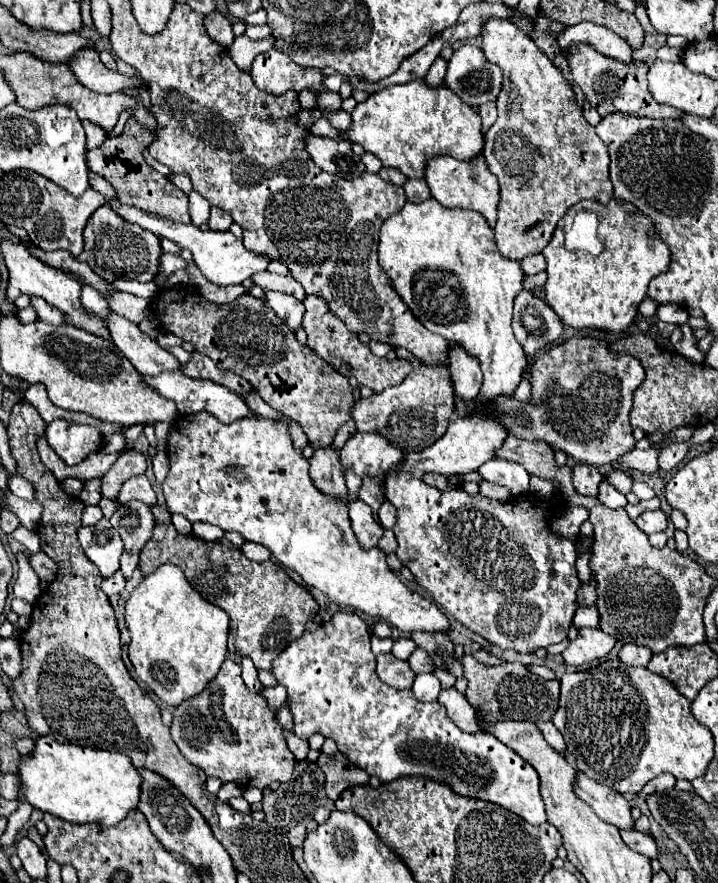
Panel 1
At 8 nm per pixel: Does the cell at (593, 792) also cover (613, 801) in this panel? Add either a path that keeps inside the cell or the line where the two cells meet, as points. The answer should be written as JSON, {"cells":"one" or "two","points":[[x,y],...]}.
{"cells":"one","points":[[602,801]]}

